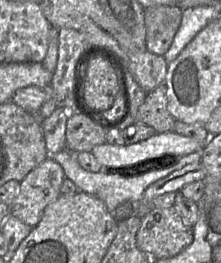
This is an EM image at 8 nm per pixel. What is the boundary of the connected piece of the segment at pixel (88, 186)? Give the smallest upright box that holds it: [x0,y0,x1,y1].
[50,149,202,213]

